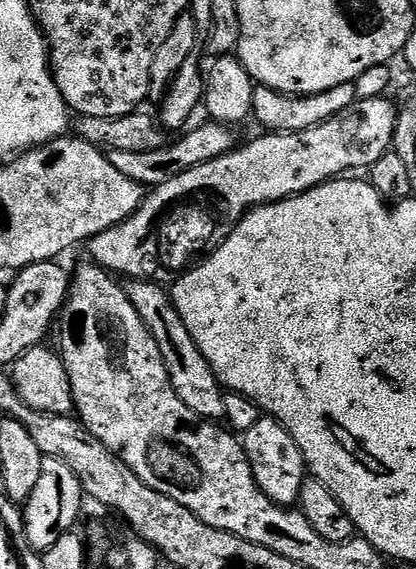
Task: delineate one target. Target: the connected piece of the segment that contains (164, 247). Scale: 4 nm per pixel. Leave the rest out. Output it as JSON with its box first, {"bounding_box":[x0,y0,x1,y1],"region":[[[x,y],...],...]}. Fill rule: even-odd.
{"bounding_box":[89,96,399,279],"region":[[[389,96],[363,97],[352,103],[352,107],[344,107],[340,115],[320,123],[316,127],[308,127],[304,131],[295,133],[275,133],[273,131],[263,132],[263,137],[250,141],[247,145],[239,144],[230,153],[220,155],[208,163],[200,163],[180,175],[176,179],[168,179],[168,183],[155,185],[149,190],[148,196],[142,205],[128,218],[122,222],[117,229],[110,229],[90,238],[89,260],[95,265],[102,266],[111,274],[130,273],[131,278],[138,279],[142,273],[142,248],[149,243],[154,248],[154,257],[162,261],[166,269],[171,269],[174,275],[181,275],[199,265],[201,261],[210,258],[210,254],[216,252],[232,235],[232,231],[241,223],[242,218],[252,209],[260,205],[271,205],[273,201],[283,201],[289,197],[295,197],[297,193],[308,191],[312,187],[322,185],[326,181],[341,178],[349,169],[369,170],[375,165],[385,153],[391,152],[394,143],[394,132],[398,126],[399,106],[389,101]],[[169,209],[186,209],[190,212],[190,225],[173,225],[170,221],[162,221]]]}

